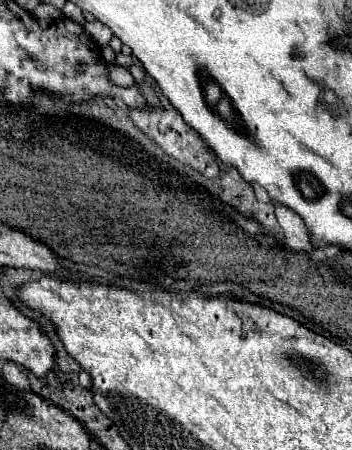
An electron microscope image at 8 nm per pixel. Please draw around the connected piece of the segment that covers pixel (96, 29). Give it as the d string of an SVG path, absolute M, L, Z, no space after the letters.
M94 20L94 22L82 22L80 26L82 26L82 30L84 30L98 46L108 46L108 42L110 42L110 38L112 38L112 32L110 32L102 22L98 22L98 20Z

